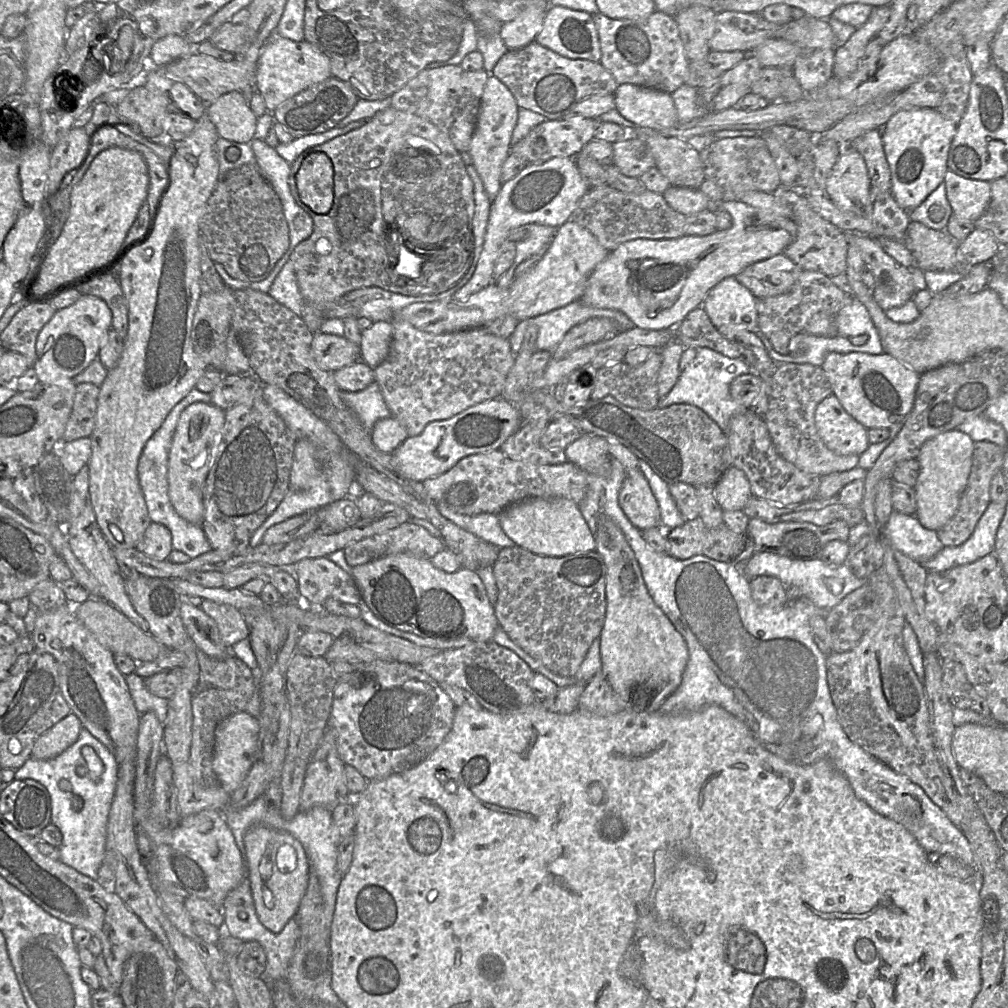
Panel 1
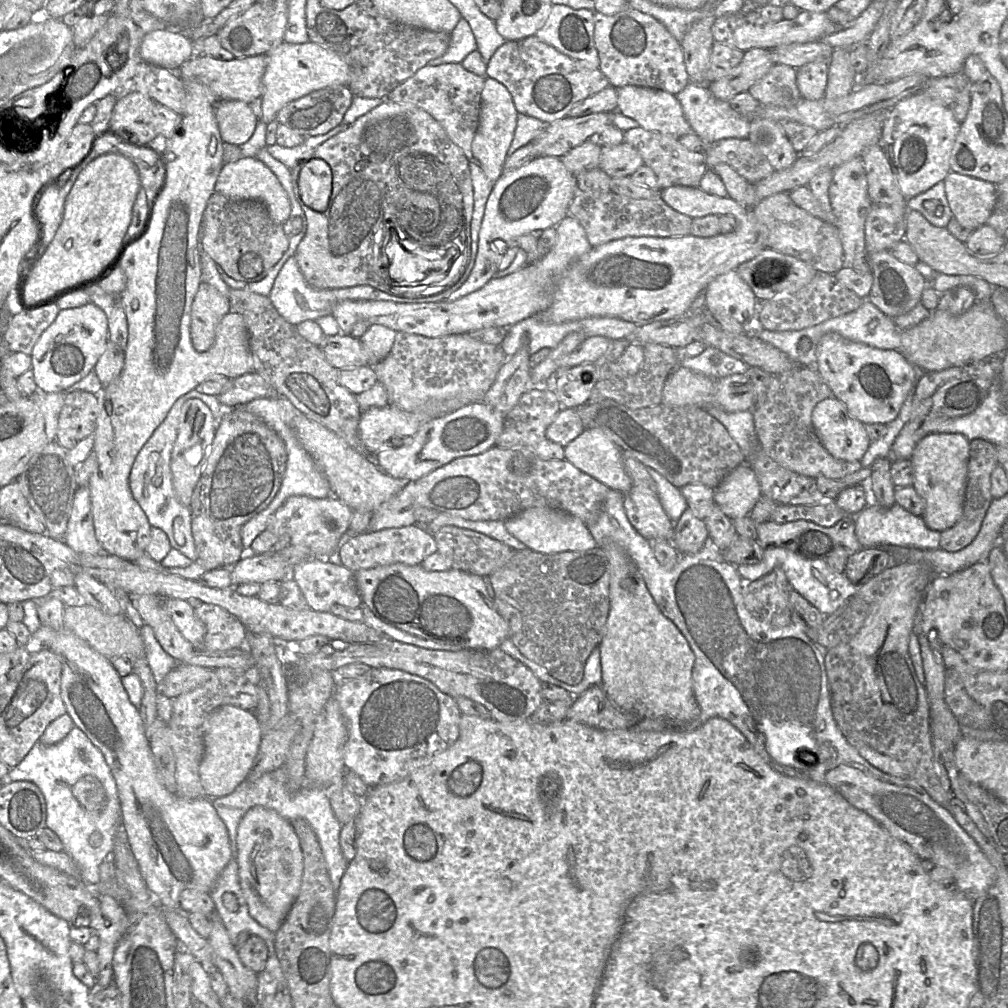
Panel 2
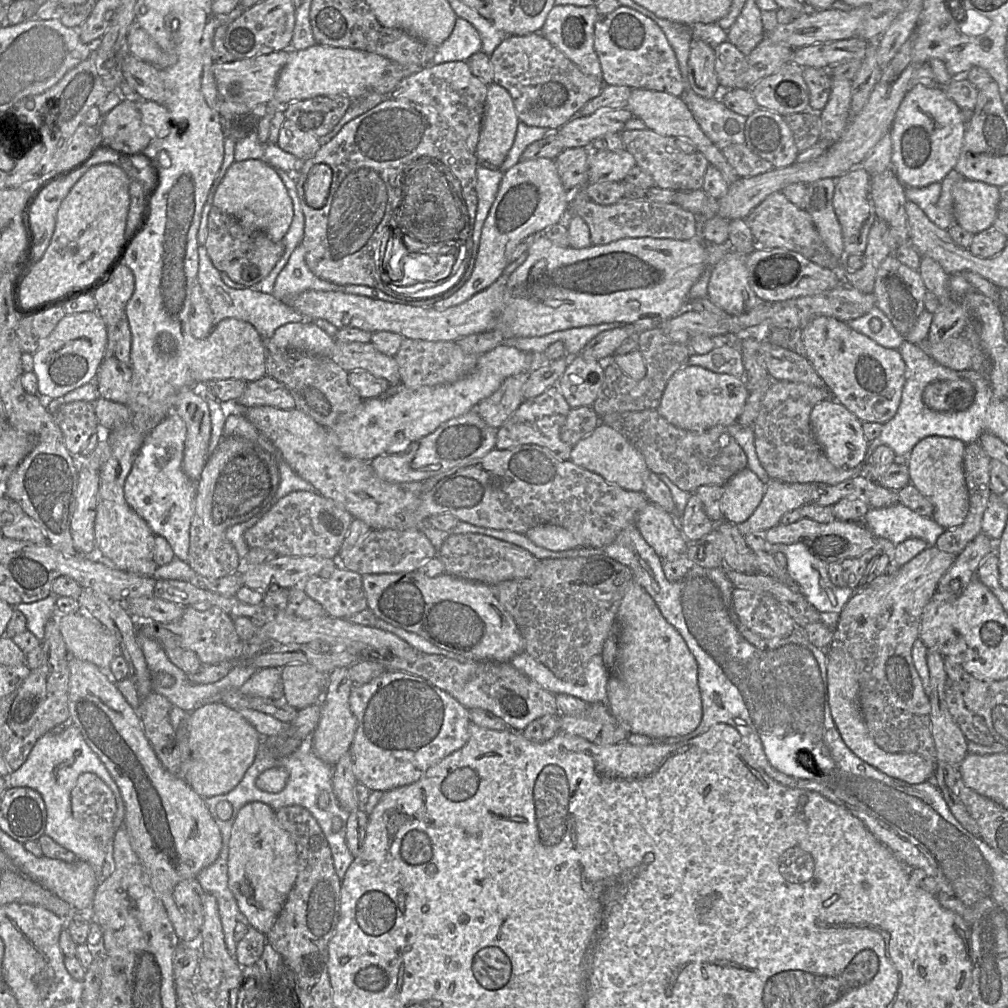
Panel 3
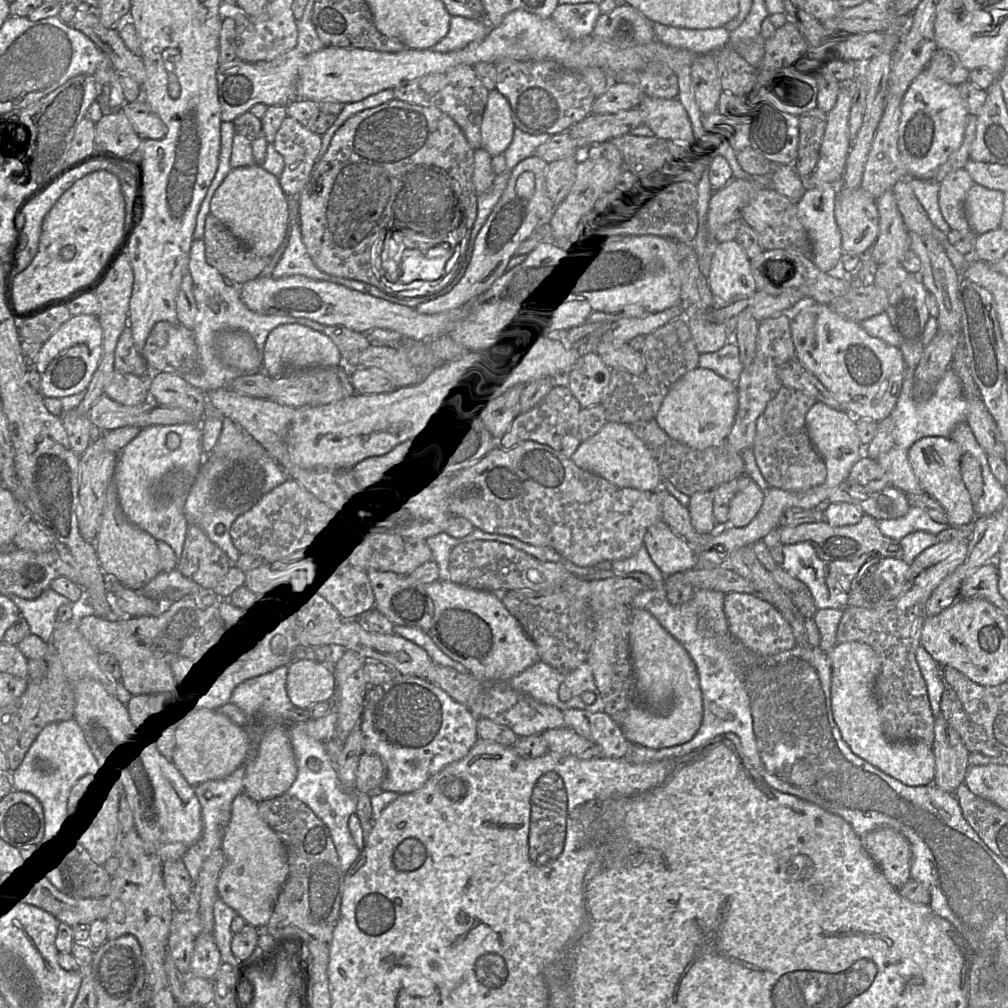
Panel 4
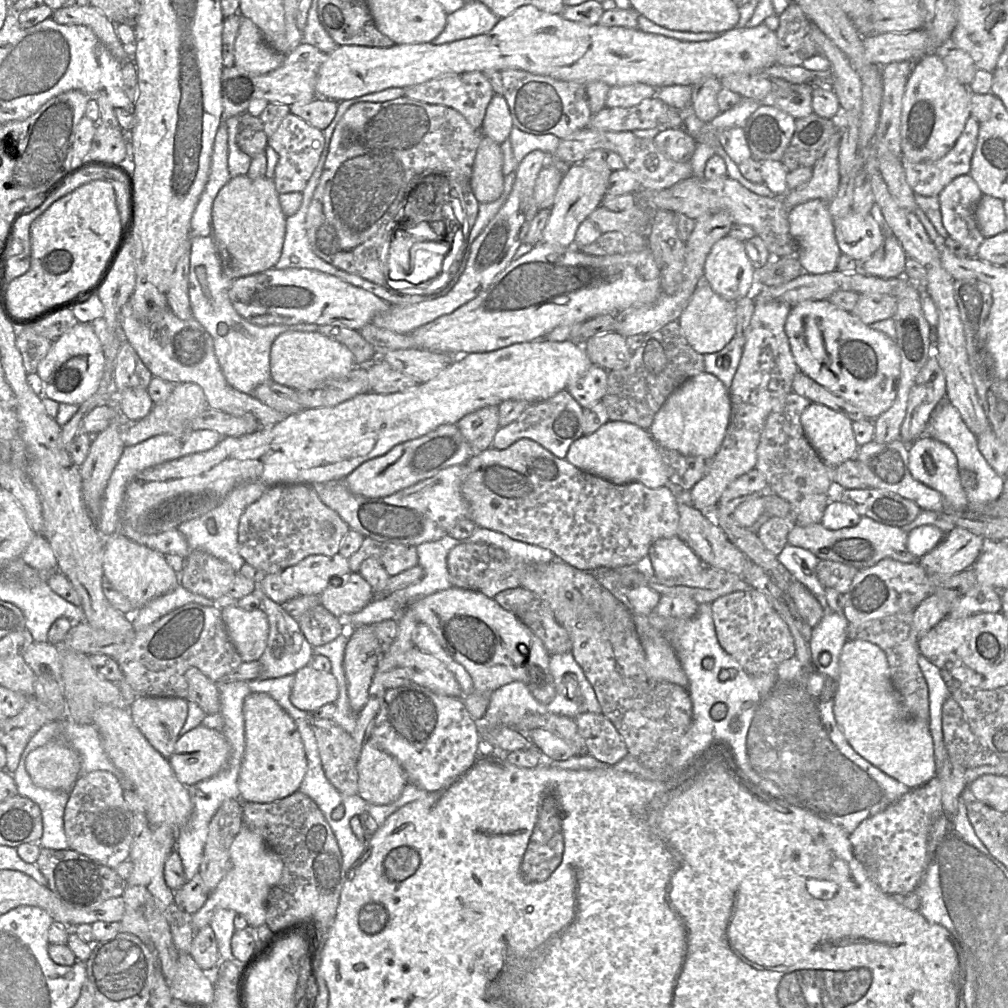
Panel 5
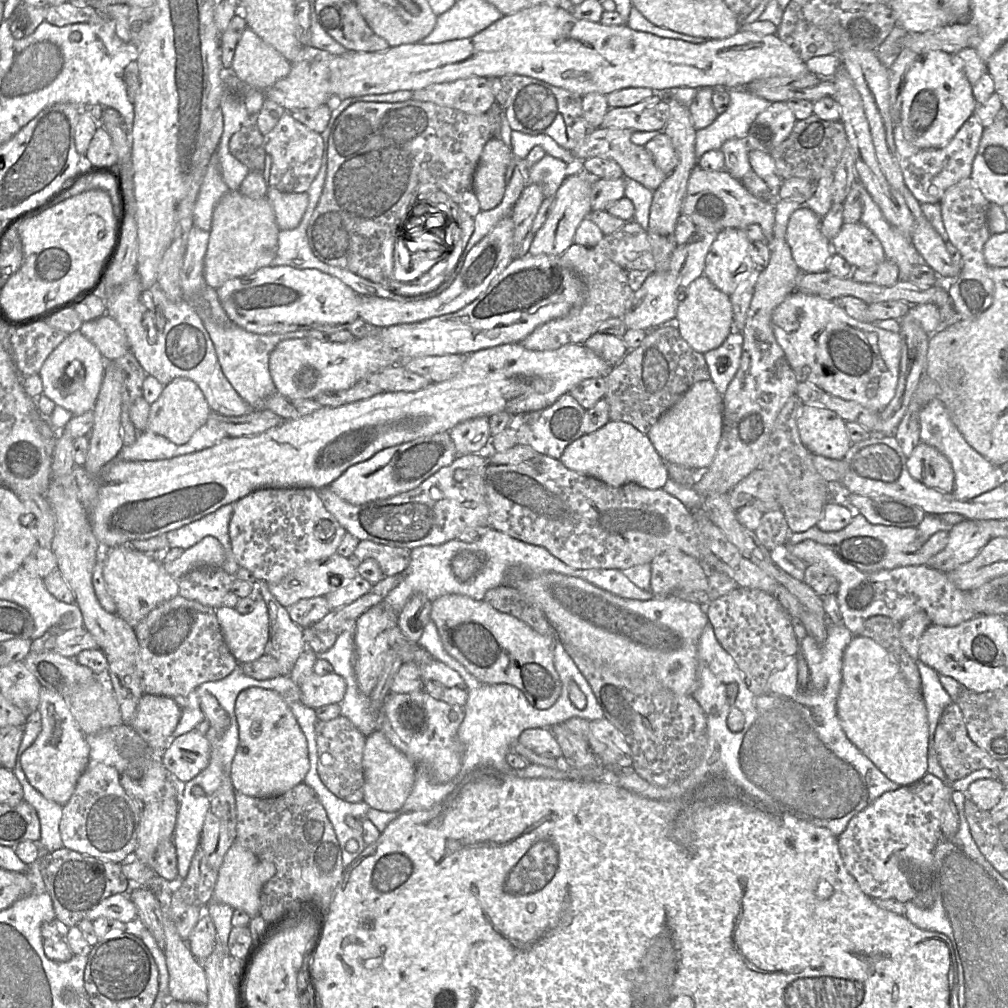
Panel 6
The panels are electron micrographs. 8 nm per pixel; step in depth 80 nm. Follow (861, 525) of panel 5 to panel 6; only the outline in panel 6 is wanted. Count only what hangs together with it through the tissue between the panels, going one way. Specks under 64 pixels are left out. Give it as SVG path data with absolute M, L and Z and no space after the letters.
M854 511L851 523L837 532L825 532L816 526L805 532L791 533L789 541L800 543L813 540L834 551L844 562L855 566L862 572L876 572L902 566L926 565L934 555L943 550L948 541L947 531L934 533L923 545L917 541L917 527L894 527L871 524L861 513Z

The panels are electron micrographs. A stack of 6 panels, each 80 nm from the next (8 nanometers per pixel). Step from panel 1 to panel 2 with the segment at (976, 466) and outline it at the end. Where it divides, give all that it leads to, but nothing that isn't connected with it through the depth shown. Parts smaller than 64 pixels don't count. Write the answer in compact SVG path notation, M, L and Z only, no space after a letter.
M981 439L969 442L969 459L967 466L967 486L963 513L959 521L951 528L940 533L939 547L948 552L957 552L969 545L978 534L987 509L993 499L991 495L991 473L998 465L996 446Z

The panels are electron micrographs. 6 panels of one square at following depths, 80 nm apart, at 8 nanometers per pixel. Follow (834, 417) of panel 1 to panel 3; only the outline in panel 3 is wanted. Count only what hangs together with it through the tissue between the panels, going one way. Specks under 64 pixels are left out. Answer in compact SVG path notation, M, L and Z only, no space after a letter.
M834 398L824 399L813 407L810 426L817 443L836 468L856 468L865 462L869 442L864 437L862 421Z

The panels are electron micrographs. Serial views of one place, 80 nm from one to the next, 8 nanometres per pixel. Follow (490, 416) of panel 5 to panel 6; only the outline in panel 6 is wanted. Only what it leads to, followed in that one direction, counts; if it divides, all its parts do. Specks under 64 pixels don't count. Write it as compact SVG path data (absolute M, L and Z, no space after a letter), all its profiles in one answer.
M477 417L457 424L449 431L458 456L488 449L491 441L489 418Z

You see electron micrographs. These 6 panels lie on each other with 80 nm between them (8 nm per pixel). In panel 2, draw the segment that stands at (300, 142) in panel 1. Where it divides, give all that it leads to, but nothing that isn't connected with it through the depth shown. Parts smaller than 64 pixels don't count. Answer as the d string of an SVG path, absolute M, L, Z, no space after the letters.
M341 123L336 129L334 128L324 135L306 137L302 144L295 147L288 148L273 144L267 145L266 148L270 155L276 160L283 163L289 169L293 169L303 161L310 160L318 146L334 137L336 134L346 130L348 126L347 124Z

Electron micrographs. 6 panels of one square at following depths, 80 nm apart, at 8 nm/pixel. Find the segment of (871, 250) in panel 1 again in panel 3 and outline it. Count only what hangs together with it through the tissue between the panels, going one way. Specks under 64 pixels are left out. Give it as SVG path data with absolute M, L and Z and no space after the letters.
M888 255L877 270L873 294L875 306L890 319L897 332L906 337L925 309L924 296L927 289L918 270L901 263L894 255Z

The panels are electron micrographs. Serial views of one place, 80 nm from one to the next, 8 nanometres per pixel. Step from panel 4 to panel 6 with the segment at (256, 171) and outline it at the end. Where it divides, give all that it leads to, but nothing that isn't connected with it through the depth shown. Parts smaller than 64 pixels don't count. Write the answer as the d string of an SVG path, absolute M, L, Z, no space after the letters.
M238 190L228 191L213 210L203 268L206 284L217 289L227 280L270 266L277 252L279 232L273 209L266 197L251 199Z

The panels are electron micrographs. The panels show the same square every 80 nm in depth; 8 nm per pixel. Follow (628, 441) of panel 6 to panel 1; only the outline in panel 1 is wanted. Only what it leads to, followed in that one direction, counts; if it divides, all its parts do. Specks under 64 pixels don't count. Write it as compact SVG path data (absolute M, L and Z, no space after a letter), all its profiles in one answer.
M583 433L566 447L565 456L587 474L606 477L610 473L608 441L603 437Z

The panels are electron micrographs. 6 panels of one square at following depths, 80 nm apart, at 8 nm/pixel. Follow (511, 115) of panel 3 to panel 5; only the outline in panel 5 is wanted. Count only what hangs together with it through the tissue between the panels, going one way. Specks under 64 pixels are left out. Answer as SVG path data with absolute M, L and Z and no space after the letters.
M494 94L482 124L483 135L501 145L509 138L513 127L512 117L504 96Z

